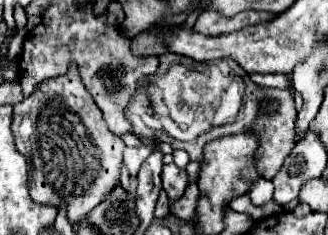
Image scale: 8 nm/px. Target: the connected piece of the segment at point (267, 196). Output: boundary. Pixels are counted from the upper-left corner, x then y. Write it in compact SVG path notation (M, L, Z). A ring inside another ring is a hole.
M257 179L257 181L251 181L251 187L249 187L249 197L253 201L253 205L257 207L263 207L265 203L269 203L273 199L273 183L267 181L267 179Z

